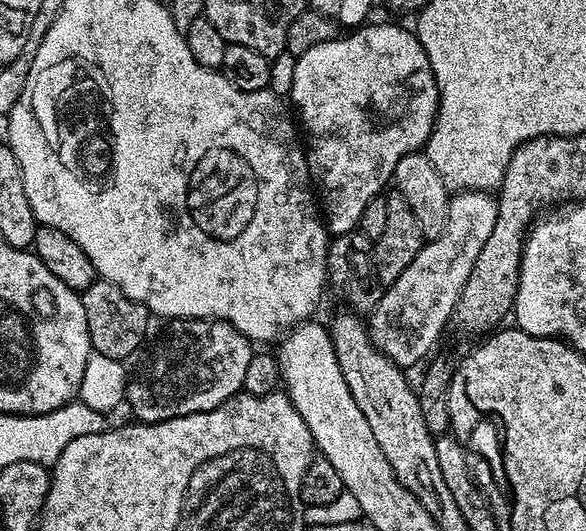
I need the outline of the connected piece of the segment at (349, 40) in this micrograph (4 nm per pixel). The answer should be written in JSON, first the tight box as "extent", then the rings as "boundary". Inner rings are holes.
{"extent":[291,23,434,237],"boundary":[[[373,23],[370,27],[361,27],[358,31],[353,31],[350,35],[342,34],[331,40],[323,41],[322,44],[314,45],[302,55],[297,56],[295,65],[295,81],[293,82],[293,94],[291,96],[292,106],[297,106],[296,114],[299,116],[299,123],[302,128],[309,130],[309,143],[307,139],[307,158],[309,160],[309,173],[312,182],[319,188],[319,203],[323,208],[323,218],[325,226],[330,236],[336,237],[354,230],[360,224],[363,209],[367,209],[367,201],[371,201],[376,195],[382,194],[386,189],[385,182],[388,184],[393,177],[395,165],[403,157],[407,157],[413,151],[421,151],[425,142],[429,139],[429,134],[433,132],[434,116],[417,115],[417,91],[425,95],[434,86],[433,69],[429,64],[427,53],[423,45],[417,40],[416,34],[405,27],[396,27],[393,23]]]}

